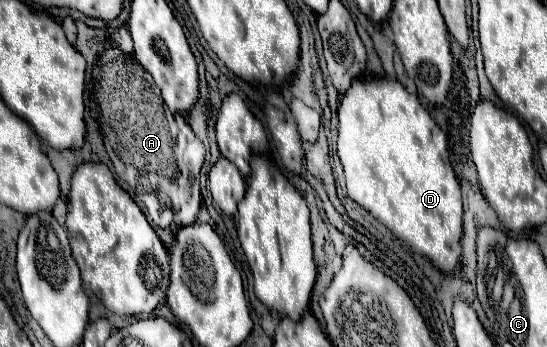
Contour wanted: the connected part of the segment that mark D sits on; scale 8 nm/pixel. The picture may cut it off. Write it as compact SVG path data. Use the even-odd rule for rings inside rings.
M372 78L372 80L354 80L354 84L350 86L350 90L346 92L346 96L342 98L342 104L338 108L338 156L342 160L344 166L344 176L346 176L346 190L348 196L358 202L362 208L366 208L378 222L382 222L396 238L404 240L414 252L422 254L424 258L428 258L440 272L444 274L452 274L454 270L460 268L460 258L462 258L462 248L460 248L460 238L462 238L462 194L460 194L460 184L454 176L454 170L450 166L450 158L448 158L448 142L446 142L446 134L434 124L432 116L428 114L428 110L422 106L422 102L418 100L418 96L412 96L398 80L390 80L390 78Z

